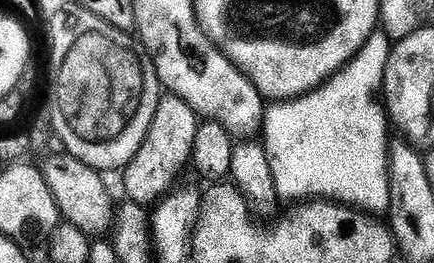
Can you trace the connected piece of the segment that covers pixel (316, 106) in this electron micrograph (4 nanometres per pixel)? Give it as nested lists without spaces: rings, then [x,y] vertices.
[[[377,29],[354,58],[322,86],[297,99],[279,101],[266,108],[261,129],[262,134],[265,133],[263,144],[280,196],[287,198],[288,195],[294,201],[318,197],[367,213],[383,213],[390,208],[391,182],[387,176],[387,153],[391,135],[387,133],[389,117],[379,94],[382,92],[392,46],[390,36]]]

